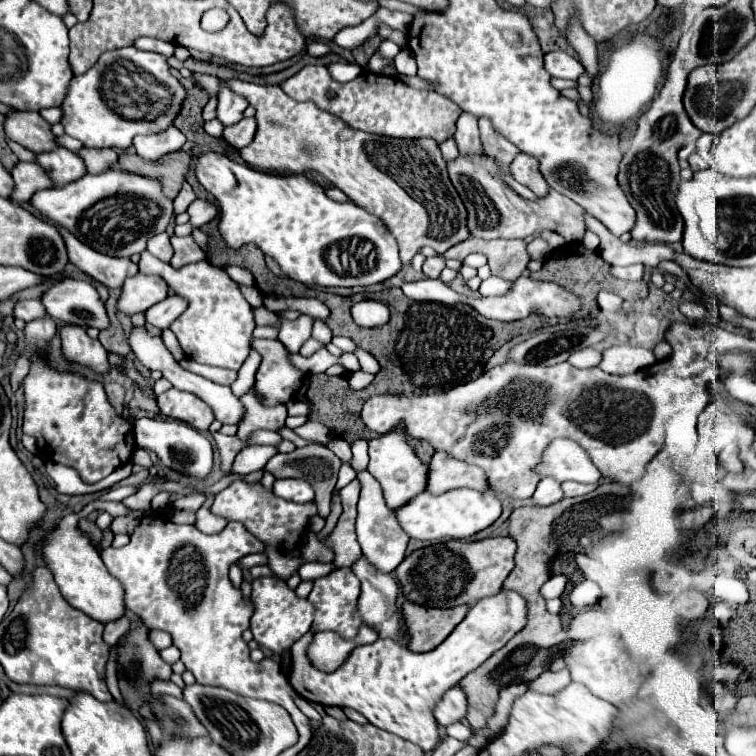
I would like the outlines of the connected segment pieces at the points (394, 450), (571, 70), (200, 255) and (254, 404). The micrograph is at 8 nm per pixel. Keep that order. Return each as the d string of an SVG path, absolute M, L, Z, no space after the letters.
M402 427L380 435L376 439L372 439L370 443L370 463L368 463L368 471L374 475L374 479L382 485L382 493L386 499L386 505L390 509L398 509L402 507L406 501L410 501L412 497L418 495L418 491L424 491L428 485L428 473L430 473L430 465L420 461L420 457L416 455L416 451L408 445L408 435Z
M564 51L546 53L544 67L552 77L562 77L562 79L578 79L584 73L582 63Z
M173 235L170 241L174 249L174 255L170 260L170 264L174 265L174 267L182 267L206 258L205 252L196 245L192 235L184 237Z
M255 386L241 396L240 401L246 409L244 419L238 425L237 434L242 440L248 437L258 429L267 429L276 431L285 424L288 417L287 408L284 404L276 407L266 407L262 405L254 394Z

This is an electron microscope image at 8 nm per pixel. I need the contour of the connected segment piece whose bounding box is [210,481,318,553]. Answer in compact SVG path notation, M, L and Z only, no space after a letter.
M236 481L228 489L220 491L214 499L214 505L210 509L214 515L220 515L228 521L240 521L244 527L258 537L264 545L274 547L276 551L290 553L296 549L302 549L306 543L306 531L310 527L310 519L318 515L316 501L310 503L290 503L284 501L282 497L276 497L270 489L264 489L260 481L256 483L246 483L246 481Z

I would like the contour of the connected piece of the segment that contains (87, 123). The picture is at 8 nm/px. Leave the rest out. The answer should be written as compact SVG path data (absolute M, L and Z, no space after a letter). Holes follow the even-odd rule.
M134 47L114 49L102 53L90 71L72 77L62 103L62 125L66 135L80 139L84 147L110 147L126 151L132 147L132 139L136 135L154 135L168 129L182 111L184 99L186 89L170 73L168 57L160 53L138 51ZM112 65L134 67L126 81L116 81L112 79Z

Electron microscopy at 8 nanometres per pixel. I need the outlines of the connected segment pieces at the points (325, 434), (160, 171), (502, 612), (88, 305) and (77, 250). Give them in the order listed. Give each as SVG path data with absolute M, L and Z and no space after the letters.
M308 421L306 425L294 429L302 439L306 441L316 441L316 443L322 443L322 445L328 445L328 441L332 439L332 433L326 425L322 423L314 423L314 421Z
M174 151L158 161L146 161L136 153L122 153L118 163L112 165L112 169L158 179L158 183L162 185L162 193L174 199L178 195L178 189L182 187L184 175L188 171L188 163L190 163L190 153L184 151Z
M500 591L486 601L478 601L464 621L446 637L442 645L428 653L412 653L392 639L378 639L372 645L358 645L350 657L332 673L316 669L308 657L314 633L306 633L292 647L292 665L288 671L290 685L302 699L324 707L350 707L362 713L368 723L406 741L432 751L438 743L438 725L432 709L442 695L462 681L470 671L480 667L492 653L502 649L526 625L526 601L510 591Z
M48 279L52 285L42 295L42 305L52 319L84 329L106 329L110 325L106 307L92 283L80 279Z
M58 227L58 229L62 235L66 235L66 247L68 247L70 263L74 263L82 273L90 275L94 281L106 285L108 289L122 287L126 277L138 273L138 267L130 259L102 255L102 253L90 249L88 245L80 243L66 229L62 229L62 227Z

